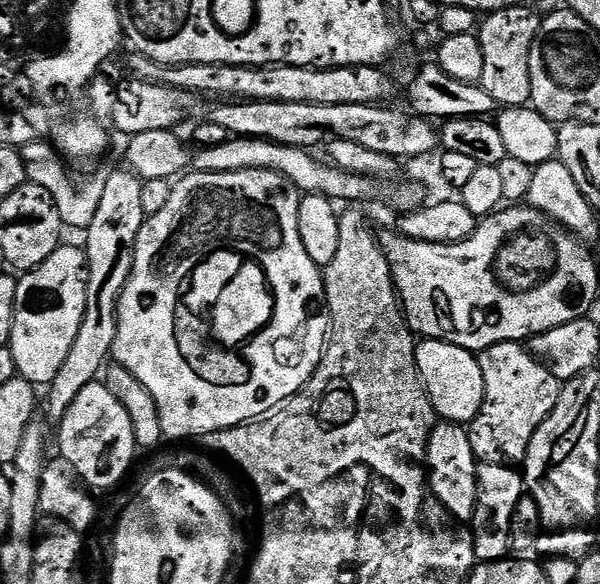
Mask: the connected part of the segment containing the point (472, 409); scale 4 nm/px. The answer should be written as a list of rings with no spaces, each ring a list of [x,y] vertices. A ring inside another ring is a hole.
[[[421,339],[416,345],[416,365],[420,380],[424,383],[426,394],[432,403],[432,409],[436,411],[441,421],[450,424],[467,426],[482,410],[482,402],[486,394],[486,382],[482,382],[482,366],[477,353],[466,350],[462,346],[454,346],[450,342],[441,340]]]

